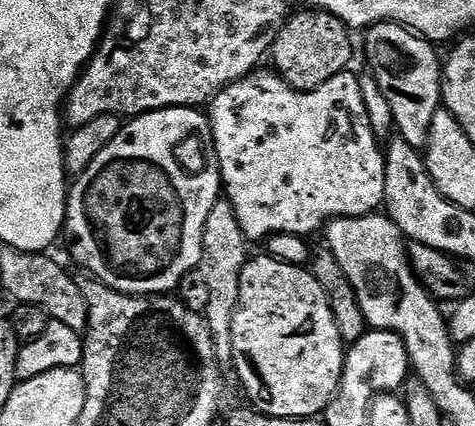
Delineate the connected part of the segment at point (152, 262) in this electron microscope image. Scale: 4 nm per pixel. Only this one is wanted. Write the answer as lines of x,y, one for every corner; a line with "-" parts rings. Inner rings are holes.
176,106
166,110
150,110
148,114
139,114
132,120
126,121
115,136
115,140
111,140
111,144
107,144
107,148
103,148
103,152
99,152
99,156
95,156
95,160
91,160
91,164
82,174
76,175
74,182
77,183
74,186
72,183
67,190
63,234
66,239
69,237
70,256
89,273
86,275
90,279
102,282
104,286
115,292
142,296
165,296
176,291
177,285
181,283
183,276
187,276
187,272
200,267
203,252
203,224
207,224
207,216
210,214
211,208
222,197
223,187
221,169
217,166
216,158
212,156
206,157
205,171
202,174
188,174
181,167
181,162
177,159
177,145
187,141
188,138
194,138
195,141
205,142
205,144
213,141
206,115
200,109
192,106

